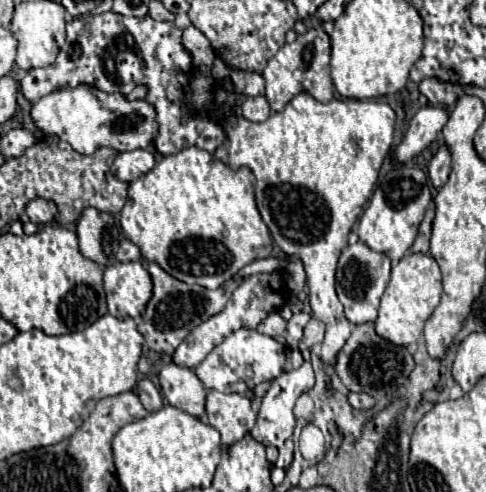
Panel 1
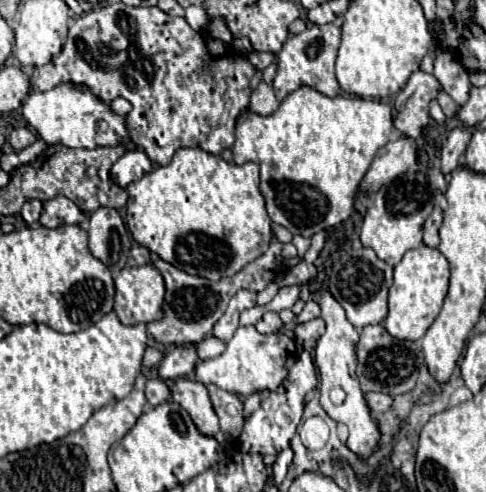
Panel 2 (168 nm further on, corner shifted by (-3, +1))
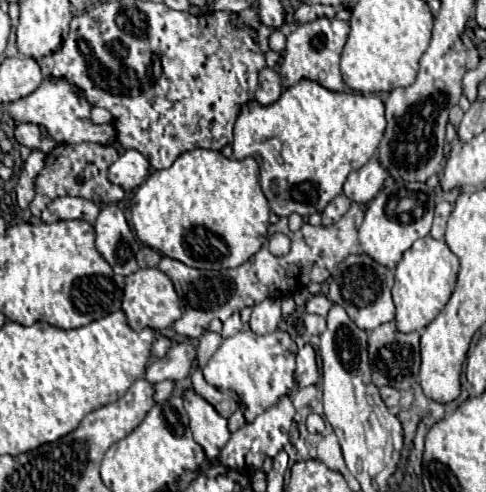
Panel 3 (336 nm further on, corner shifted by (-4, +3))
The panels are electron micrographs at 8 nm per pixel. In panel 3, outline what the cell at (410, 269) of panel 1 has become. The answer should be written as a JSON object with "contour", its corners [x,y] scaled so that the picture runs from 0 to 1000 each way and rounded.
{"contour":[[[885,478],[860,486],[827,522],[815,543],[815,571],[807,583],[807,608],[815,620],[815,665],[827,677],[868,673],[909,632],[926,608],[942,559],[942,526],[914,490],[897,490]]]}

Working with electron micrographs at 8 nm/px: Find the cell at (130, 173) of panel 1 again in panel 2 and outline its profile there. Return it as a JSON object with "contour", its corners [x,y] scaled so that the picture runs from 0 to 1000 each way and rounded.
{"contour":[[[261,307],[233,339],[228,339],[228,364],[245,376],[245,380],[261,380],[274,368],[286,368],[290,360],[298,360],[307,348],[315,343],[311,323],[294,311],[294,307]]]}

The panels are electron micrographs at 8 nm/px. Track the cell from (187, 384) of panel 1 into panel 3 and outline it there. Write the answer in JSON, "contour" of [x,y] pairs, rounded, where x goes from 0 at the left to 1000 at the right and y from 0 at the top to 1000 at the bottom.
{"contour":[[[383,791],[374,811],[391,848],[391,872],[399,880],[399,896],[416,904],[428,933],[444,933],[453,913],[473,892],[465,852],[449,843],[449,835],[440,835],[440,827],[424,819],[424,811],[416,811],[399,791]]]}

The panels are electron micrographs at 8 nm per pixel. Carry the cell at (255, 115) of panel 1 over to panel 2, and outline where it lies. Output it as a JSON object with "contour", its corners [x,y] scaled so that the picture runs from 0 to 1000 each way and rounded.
{"contour":[[[545,165],[533,169],[533,177],[521,185],[516,193],[516,213],[512,222],[521,222],[521,230],[533,230],[533,234],[553,234],[562,230],[566,222],[574,217],[574,205],[566,197],[566,185],[558,173],[549,173]]]}

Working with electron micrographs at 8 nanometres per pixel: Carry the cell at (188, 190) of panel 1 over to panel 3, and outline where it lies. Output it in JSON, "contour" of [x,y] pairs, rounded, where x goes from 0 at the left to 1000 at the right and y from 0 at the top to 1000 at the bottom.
{"contour":[[[395,303],[374,311],[354,339],[309,352],[309,360],[276,388],[267,429],[284,486],[325,514],[366,526],[399,547],[494,543],[547,494],[556,421],[539,392],[531,356],[531,331],[519,319],[490,327],[432,303]]]}

